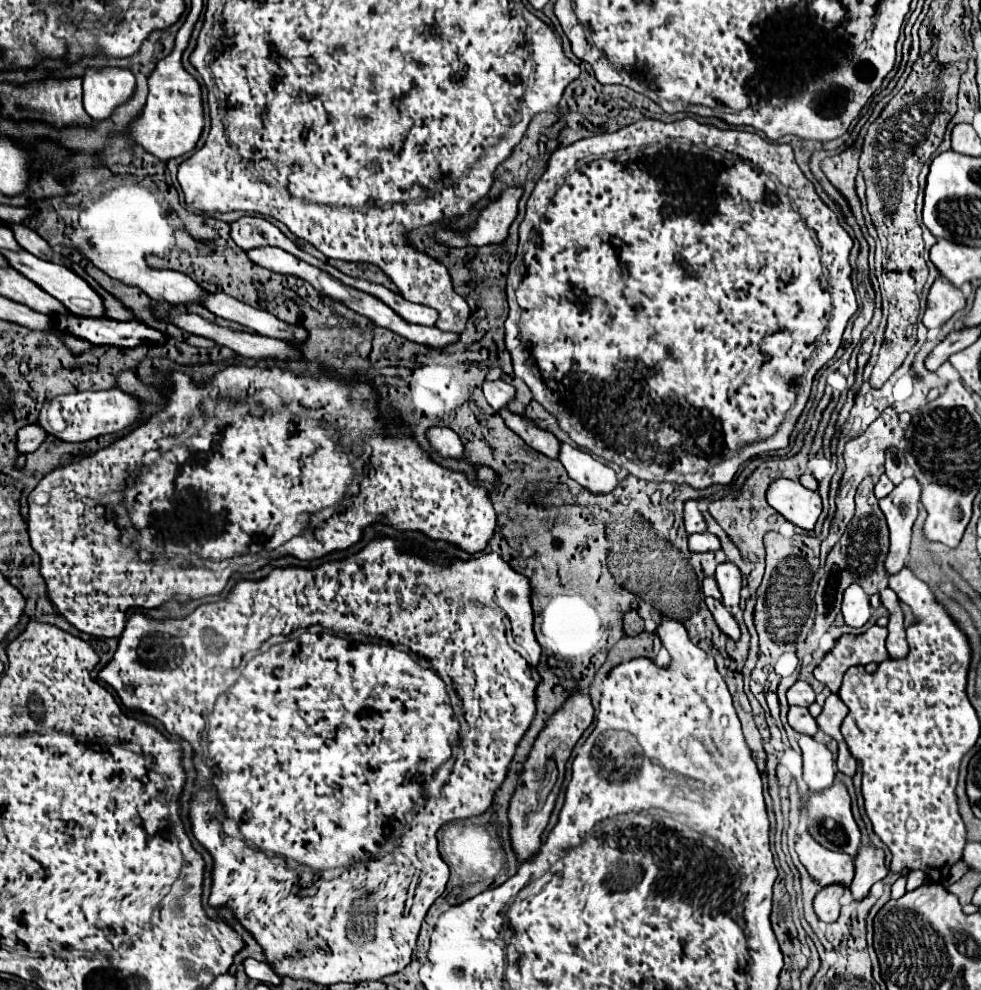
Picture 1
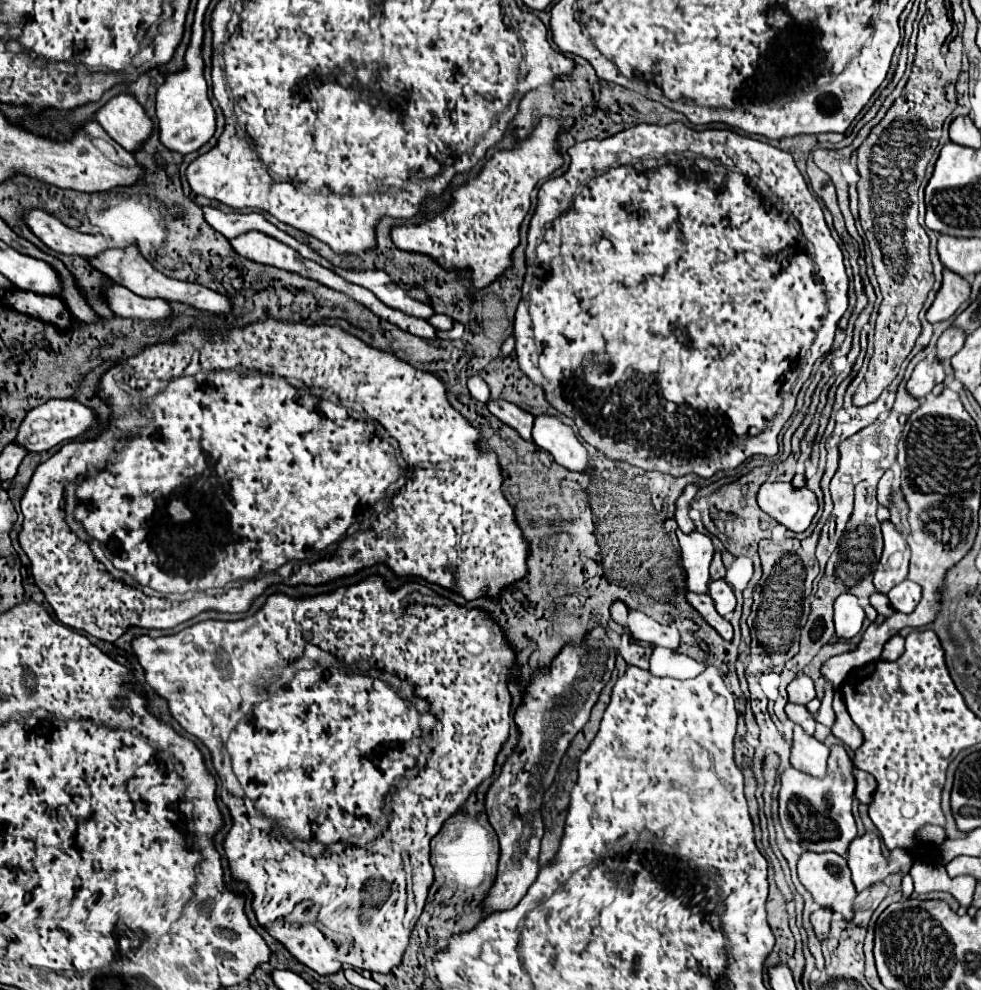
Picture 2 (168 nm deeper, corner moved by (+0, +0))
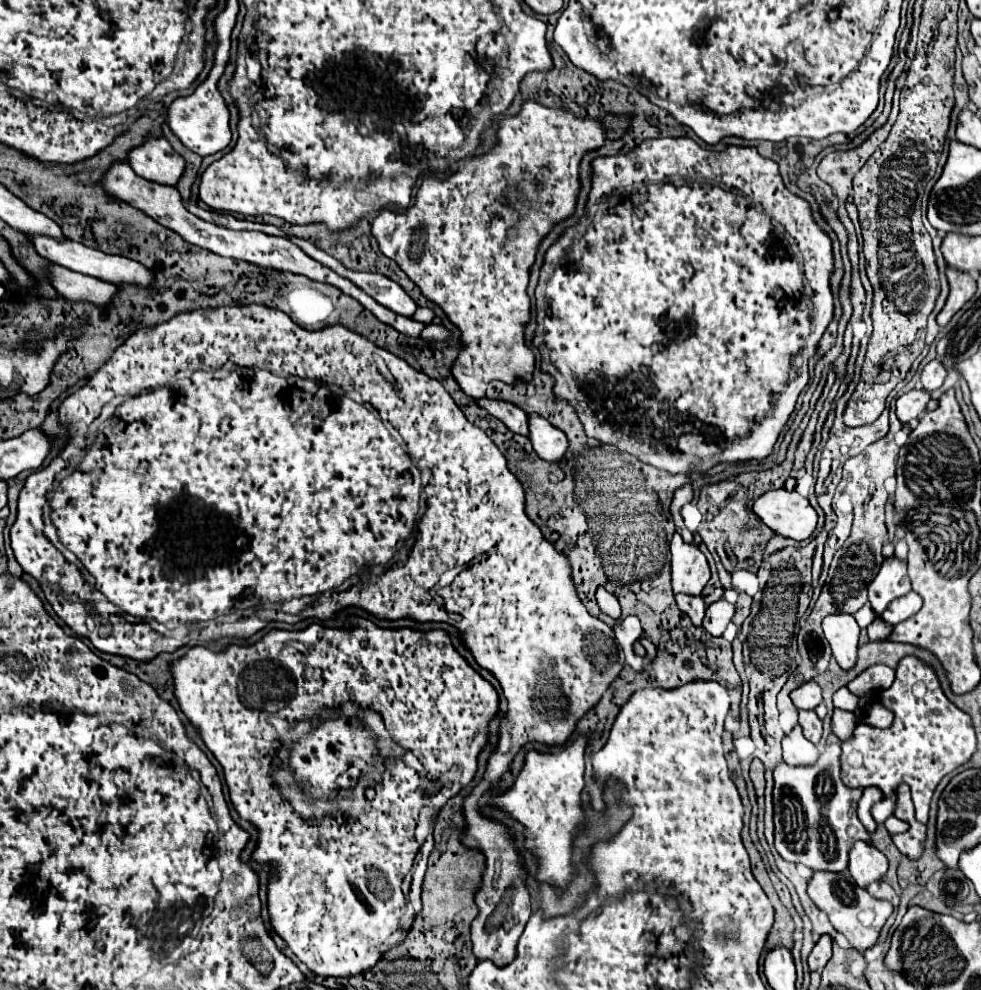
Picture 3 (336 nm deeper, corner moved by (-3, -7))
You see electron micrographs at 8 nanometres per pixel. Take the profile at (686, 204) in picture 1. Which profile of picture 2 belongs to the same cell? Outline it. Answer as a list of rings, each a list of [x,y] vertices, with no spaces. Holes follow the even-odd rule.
[[[683,123],[635,125],[603,141],[575,143],[569,149],[569,155],[569,171],[541,185],[539,205],[529,227],[527,275],[513,328],[521,371],[545,389],[549,403],[561,415],[575,419],[575,425],[587,443],[611,459],[627,461],[645,471],[657,469],[673,477],[695,471],[699,477],[709,479],[715,471],[735,469],[753,455],[777,455],[777,435],[795,409],[801,385],[807,381],[813,363],[833,345],[837,323],[847,309],[849,283],[843,253],[793,157],[787,151],[749,135],[739,135],[729,129],[695,131]],[[669,145],[687,147],[687,151],[659,153],[659,147]],[[719,443],[727,443],[727,449],[723,451]],[[713,447],[719,451],[715,459],[711,459],[715,453]]]

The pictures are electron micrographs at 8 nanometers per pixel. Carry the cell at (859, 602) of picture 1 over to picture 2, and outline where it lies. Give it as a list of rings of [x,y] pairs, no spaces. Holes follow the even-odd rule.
[[[843,593],[839,599],[835,599],[833,609],[835,609],[833,623],[835,623],[837,637],[841,637],[841,639],[855,637],[861,631],[861,625],[865,619],[859,599],[855,595]]]

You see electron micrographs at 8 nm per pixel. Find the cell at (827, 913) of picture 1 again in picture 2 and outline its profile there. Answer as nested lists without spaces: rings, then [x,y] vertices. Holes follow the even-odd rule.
[[[817,909],[813,915],[811,915],[811,925],[813,925],[813,931],[817,935],[819,941],[827,939],[829,935],[829,923],[831,923],[831,911],[827,909]]]

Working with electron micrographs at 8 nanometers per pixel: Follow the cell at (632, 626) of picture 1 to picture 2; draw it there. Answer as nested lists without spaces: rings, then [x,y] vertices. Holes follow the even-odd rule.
[[[615,601],[609,611],[611,611],[611,619],[613,619],[615,623],[627,625],[627,607],[625,607],[623,601]]]

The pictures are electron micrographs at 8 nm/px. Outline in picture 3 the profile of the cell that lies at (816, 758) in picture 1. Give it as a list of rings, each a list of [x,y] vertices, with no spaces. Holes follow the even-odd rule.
[[[794,726],[794,730],[782,740],[782,750],[784,750],[784,762],[790,766],[810,766],[820,756],[816,744],[806,740],[800,726]]]

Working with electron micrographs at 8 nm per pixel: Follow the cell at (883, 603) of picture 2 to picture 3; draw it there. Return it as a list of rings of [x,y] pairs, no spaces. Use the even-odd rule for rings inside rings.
[[[866,604],[866,606],[862,606],[862,608],[854,614],[854,618],[856,618],[856,622],[858,622],[860,628],[866,628],[866,626],[876,618],[876,612],[872,610],[870,604]]]

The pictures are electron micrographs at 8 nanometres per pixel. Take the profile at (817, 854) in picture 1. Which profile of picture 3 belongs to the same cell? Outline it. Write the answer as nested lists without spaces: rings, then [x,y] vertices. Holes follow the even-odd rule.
[[[814,872],[808,882],[808,896],[820,910],[828,914],[832,926],[838,932],[842,932],[848,938],[848,942],[860,952],[874,946],[880,928],[892,914],[890,902],[872,898],[864,888],[856,886],[856,882],[852,882],[852,878],[846,872]]]

